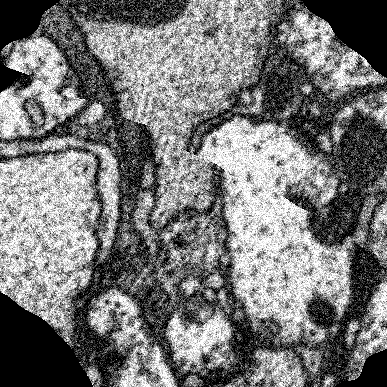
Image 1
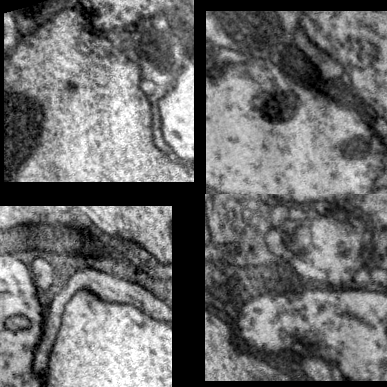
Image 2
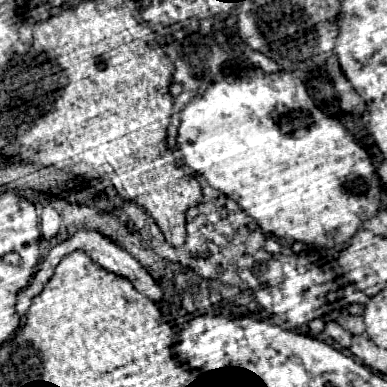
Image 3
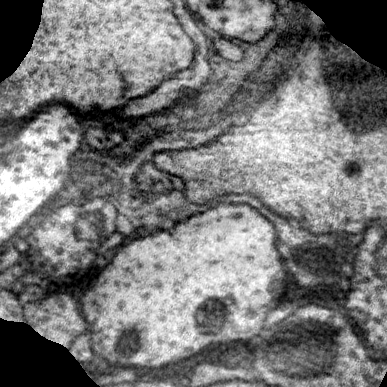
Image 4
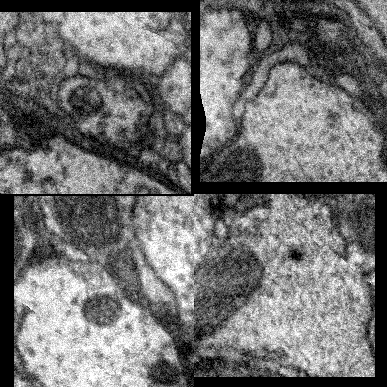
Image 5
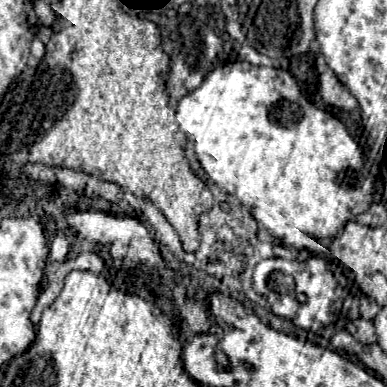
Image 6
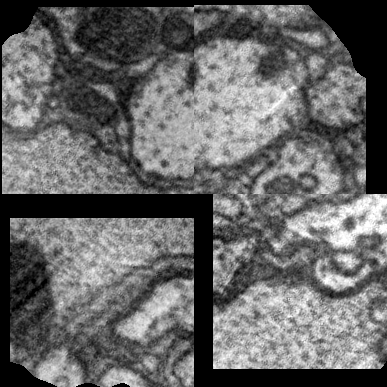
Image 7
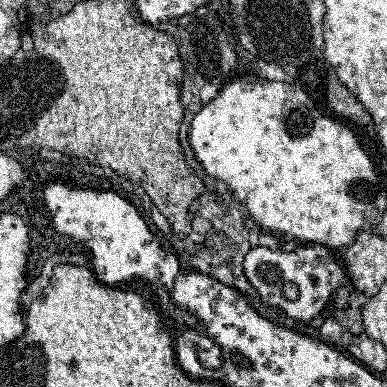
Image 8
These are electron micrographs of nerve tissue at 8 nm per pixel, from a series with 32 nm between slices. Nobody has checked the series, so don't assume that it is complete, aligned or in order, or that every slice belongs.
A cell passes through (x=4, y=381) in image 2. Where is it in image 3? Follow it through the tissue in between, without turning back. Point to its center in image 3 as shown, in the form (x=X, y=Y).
(x=10, y=224)

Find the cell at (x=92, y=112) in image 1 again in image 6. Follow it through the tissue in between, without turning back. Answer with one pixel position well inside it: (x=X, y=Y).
(x=60, y=248)

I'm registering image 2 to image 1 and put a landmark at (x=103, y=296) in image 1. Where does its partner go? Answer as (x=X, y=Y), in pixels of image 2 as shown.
(x=246, y=321)

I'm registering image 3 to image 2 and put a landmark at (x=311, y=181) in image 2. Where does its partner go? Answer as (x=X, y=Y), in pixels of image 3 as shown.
(x=301, y=203)

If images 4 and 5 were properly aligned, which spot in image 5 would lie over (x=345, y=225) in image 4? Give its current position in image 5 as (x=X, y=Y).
(x=321, y=217)

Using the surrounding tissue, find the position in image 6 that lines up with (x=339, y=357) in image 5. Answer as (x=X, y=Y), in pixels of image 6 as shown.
(x=156, y=174)

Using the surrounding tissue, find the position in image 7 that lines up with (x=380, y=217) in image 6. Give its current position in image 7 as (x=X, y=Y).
(x=321, y=63)

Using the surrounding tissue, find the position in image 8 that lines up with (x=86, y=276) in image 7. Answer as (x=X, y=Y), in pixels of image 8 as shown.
(x=75, y=138)

